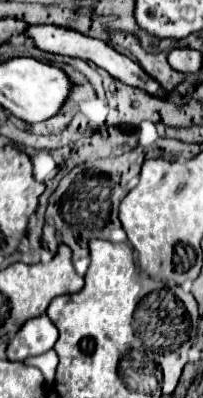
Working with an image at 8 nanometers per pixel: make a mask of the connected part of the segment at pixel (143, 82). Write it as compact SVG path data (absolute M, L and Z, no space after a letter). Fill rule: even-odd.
M29 26L29 30L25 32L25 36L33 38L37 48L45 50L45 52L51 52L51 54L63 54L63 56L77 56L77 58L83 58L83 60L89 60L93 62L95 66L99 68L105 68L113 78L129 84L129 86L135 86L135 88L141 88L157 98L165 98L167 92L163 90L163 86L153 78L149 76L135 60L127 58L125 54L117 52L115 48L111 48L107 42L103 40L97 40L97 38L91 38L91 36L83 36L75 30L67 30L67 28L59 28L59 26Z

